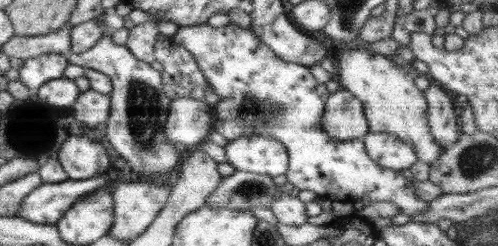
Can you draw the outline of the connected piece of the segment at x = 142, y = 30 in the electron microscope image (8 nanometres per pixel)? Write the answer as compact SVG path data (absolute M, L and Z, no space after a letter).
M158 20L148 21L135 25L129 30L126 48L149 65L155 61L154 44L158 38Z

